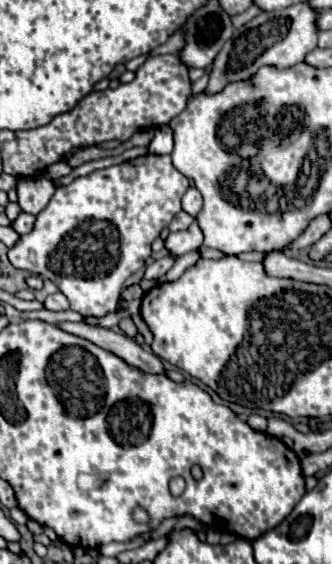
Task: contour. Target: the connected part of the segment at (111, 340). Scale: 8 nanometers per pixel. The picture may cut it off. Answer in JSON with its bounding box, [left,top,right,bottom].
[60,322,166,374]

